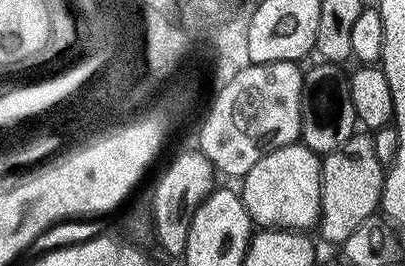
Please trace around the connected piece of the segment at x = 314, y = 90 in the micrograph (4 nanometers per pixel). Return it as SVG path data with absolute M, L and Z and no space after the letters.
M315 62L315 65L309 67L303 73L303 85L301 86L301 130L299 131L299 140L309 150L313 150L316 156L322 158L327 156L333 150L345 146L349 138L356 135L357 121L355 111L353 110L353 98L349 94L349 80L345 75L344 69L337 64L326 62Z

